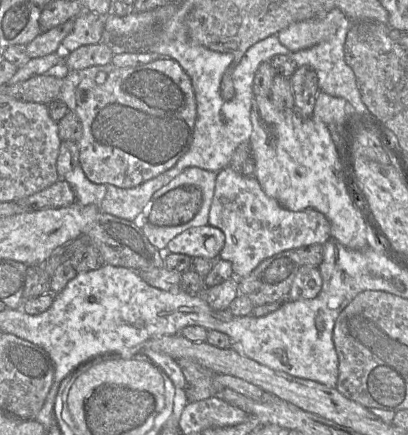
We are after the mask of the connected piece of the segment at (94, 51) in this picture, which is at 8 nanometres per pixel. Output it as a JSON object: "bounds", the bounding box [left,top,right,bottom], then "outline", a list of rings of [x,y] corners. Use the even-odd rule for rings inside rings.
{"bounds":[54,42,113,79],"outline":[[[106,42],[92,45],[84,45],[69,53],[65,58],[65,66],[54,72],[56,76],[63,79],[68,71],[77,71],[97,65],[111,63],[113,52]]]}

